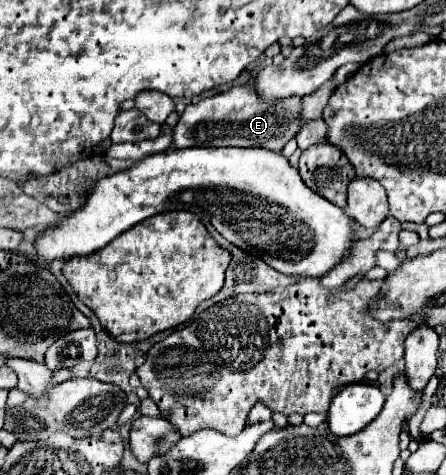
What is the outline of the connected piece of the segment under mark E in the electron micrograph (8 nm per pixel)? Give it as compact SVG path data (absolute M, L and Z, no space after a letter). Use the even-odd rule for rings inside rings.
M251 85L233 87L225 93L201 99L185 107L179 123L173 127L171 147L263 147L269 151L281 151L287 141L295 139L305 119L301 117L303 99L291 95L291 99L275 99L275 103L263 103Z

